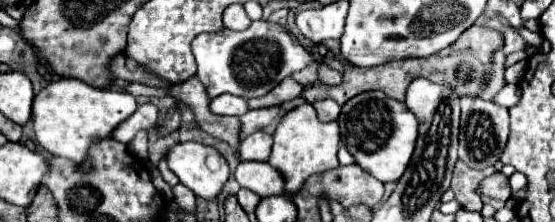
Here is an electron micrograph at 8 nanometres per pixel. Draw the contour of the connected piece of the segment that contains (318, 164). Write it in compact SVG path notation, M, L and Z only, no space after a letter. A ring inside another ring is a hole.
M303 103L289 113L283 115L279 121L275 135L273 135L273 151L269 157L269 163L283 175L285 179L285 193L295 195L301 191L303 183L307 177L313 173L323 173L327 169L333 169L339 165L337 161L337 151L340 148L341 133L340 128L335 121L323 123L317 119L317 113L313 105Z

